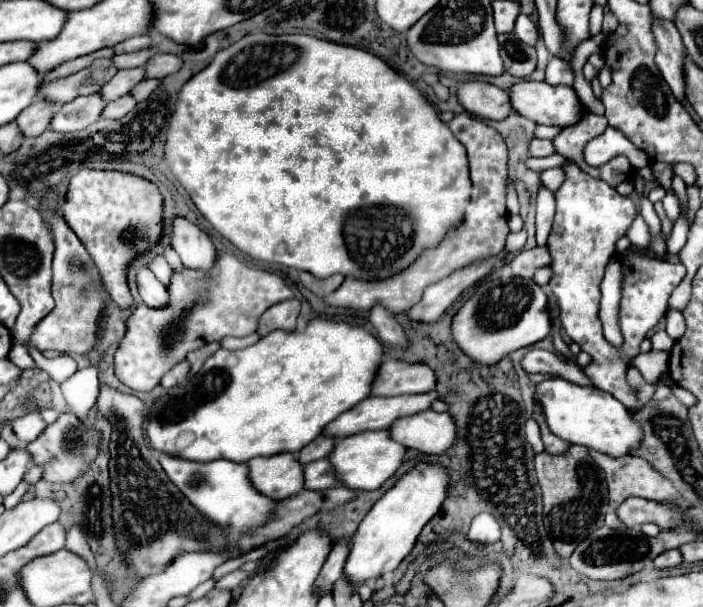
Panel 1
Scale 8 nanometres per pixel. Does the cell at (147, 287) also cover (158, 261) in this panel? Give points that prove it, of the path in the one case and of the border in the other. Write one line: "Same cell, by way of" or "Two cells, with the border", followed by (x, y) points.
Two cells, with the border (150, 268), (152, 270), (152, 273), (154, 273), (154, 275), (162, 283), (167, 284)

